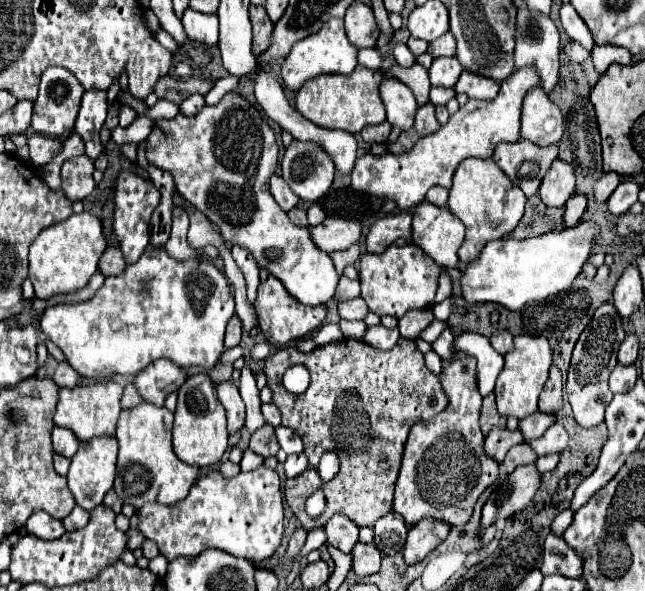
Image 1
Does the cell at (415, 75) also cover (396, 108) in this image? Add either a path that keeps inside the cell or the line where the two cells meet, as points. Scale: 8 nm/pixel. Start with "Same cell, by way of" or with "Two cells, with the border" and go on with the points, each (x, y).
Two cells, with the border (384, 78), (392, 78), (394, 80), (402, 81), (415, 94), (415, 97), (417, 98), (417, 103), (420, 106)

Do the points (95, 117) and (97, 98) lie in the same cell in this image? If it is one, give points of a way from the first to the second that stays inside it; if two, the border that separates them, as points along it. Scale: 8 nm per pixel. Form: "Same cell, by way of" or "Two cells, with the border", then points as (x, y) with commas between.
Same cell, by way of (96, 109)

